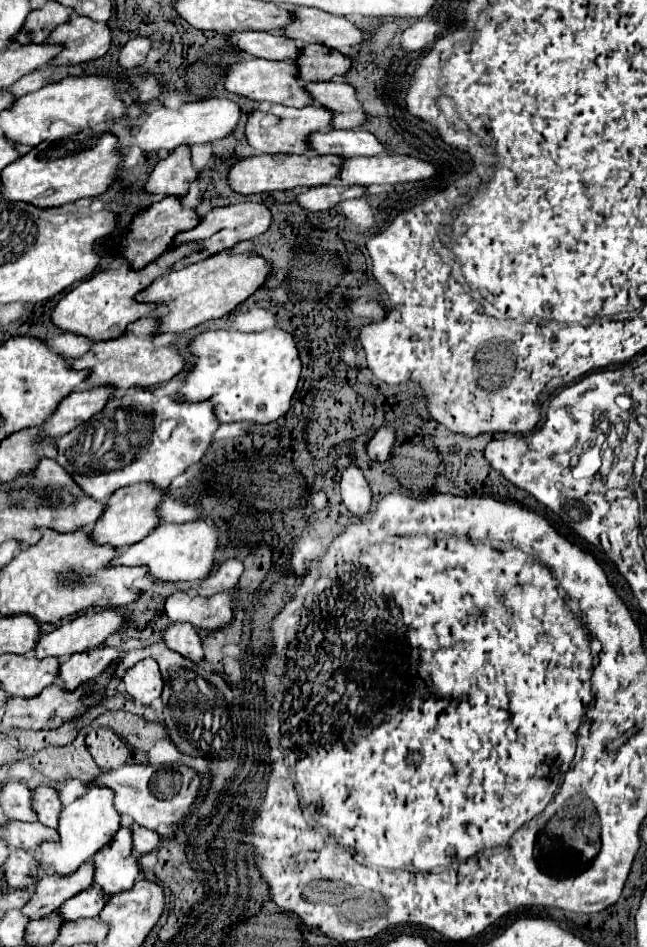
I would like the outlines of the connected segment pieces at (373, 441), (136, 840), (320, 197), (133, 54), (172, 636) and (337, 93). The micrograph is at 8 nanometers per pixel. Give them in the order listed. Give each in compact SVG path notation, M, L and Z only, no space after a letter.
M380 428L368 442L366 452L372 460L376 462L384 462L390 454L390 448L394 444L394 432L390 428Z
M132 824L130 828L132 828L132 850L136 856L152 852L160 846L160 836L154 830L142 828L138 824Z
M316 186L316 188L308 188L296 194L296 204L302 206L304 210L310 212L320 212L320 210L328 210L332 206L336 206L340 200L348 200L348 198L360 198L364 196L364 188L358 186Z
M142 36L130 38L128 44L120 50L118 64L126 70L132 70L134 66L138 66L146 58L148 50L150 50L150 38L142 38Z
M174 622L174 624L166 626L166 630L162 632L162 640L170 650L178 652L180 656L184 656L192 662L200 662L204 656L202 654L202 640L192 624Z
M344 80L332 82L308 82L304 90L312 94L312 100L324 108L332 108L332 128L360 128L366 120L362 104L356 98L356 90Z

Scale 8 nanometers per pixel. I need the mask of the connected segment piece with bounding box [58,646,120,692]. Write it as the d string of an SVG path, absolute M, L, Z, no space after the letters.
M110 646L90 648L82 654L74 654L60 662L58 682L60 686L64 686L64 690L72 692L78 686L94 680L98 674L102 674L104 668L108 668L110 662L116 660L118 656L120 656L120 650L114 650Z

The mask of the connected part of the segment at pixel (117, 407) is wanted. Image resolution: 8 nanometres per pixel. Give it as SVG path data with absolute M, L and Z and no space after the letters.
M138 390L136 394L114 400L114 426L116 430L114 436L110 436L112 440L104 436L104 444L98 448L88 446L84 424L56 440L56 460L72 480L80 484L84 494L96 502L106 502L118 488L140 482L150 482L160 490L166 488L172 478L204 456L210 446L210 436L220 424L210 402L176 402L172 396L164 396L154 402L150 390Z

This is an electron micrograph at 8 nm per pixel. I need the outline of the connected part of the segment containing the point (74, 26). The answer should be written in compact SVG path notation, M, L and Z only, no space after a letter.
M74 16L60 28L52 30L52 36L44 44L60 44L62 50L50 60L54 66L84 64L104 56L110 48L110 30L106 22L94 22L84 16Z

